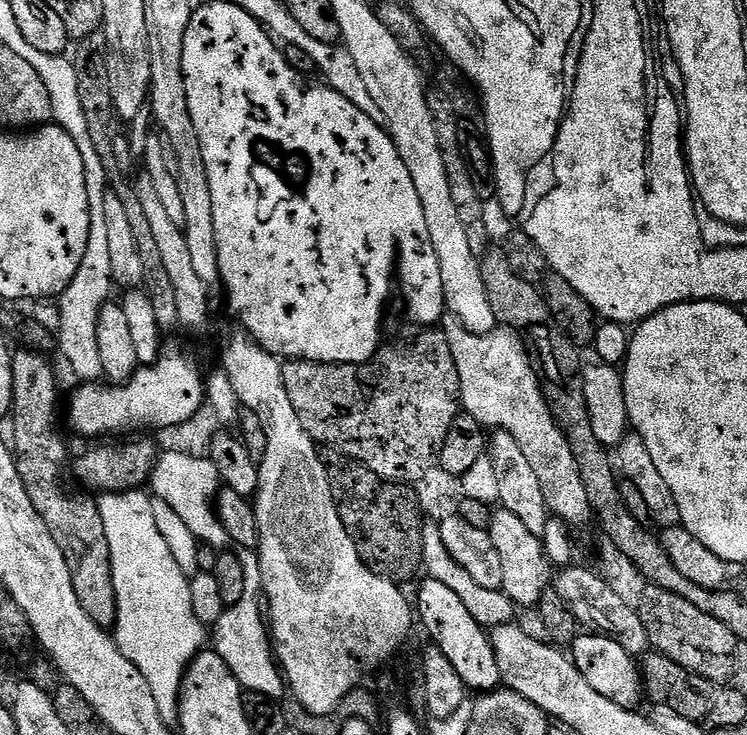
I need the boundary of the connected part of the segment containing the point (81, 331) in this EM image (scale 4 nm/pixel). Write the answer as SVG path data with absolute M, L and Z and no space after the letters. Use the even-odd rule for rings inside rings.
M103 268L102 271L90 272L90 274L98 274L102 278L96 280L86 276L86 270L78 270L78 274L68 283L68 287L64 289L60 300L60 334L58 334L58 344L70 344L63 352L63 355L68 360L68 364L77 372L78 375L84 376L85 381L96 382L101 378L100 375L105 375L102 358L99 354L99 340L96 337L96 325L99 322L99 314L104 304L109 303L114 285L114 278L108 275L108 268Z

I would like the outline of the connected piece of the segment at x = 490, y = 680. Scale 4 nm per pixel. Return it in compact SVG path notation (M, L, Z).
M428 576L425 579L418 592L416 610L419 621L421 618L433 639L433 645L450 660L467 689L474 689L474 692L495 691L501 685L503 676L489 633L466 610L461 597L452 588L434 577Z

